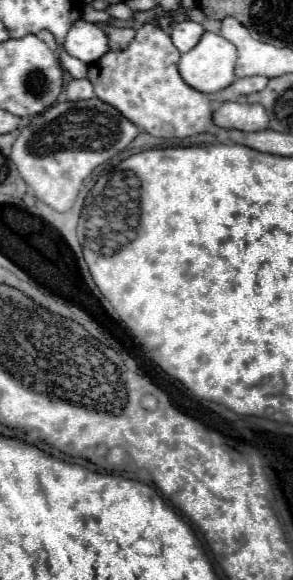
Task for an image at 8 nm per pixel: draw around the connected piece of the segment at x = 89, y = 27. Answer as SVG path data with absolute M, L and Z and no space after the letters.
M83 19L73 23L63 47L71 57L77 57L89 65L99 61L109 51L107 35L95 23L87 23Z

